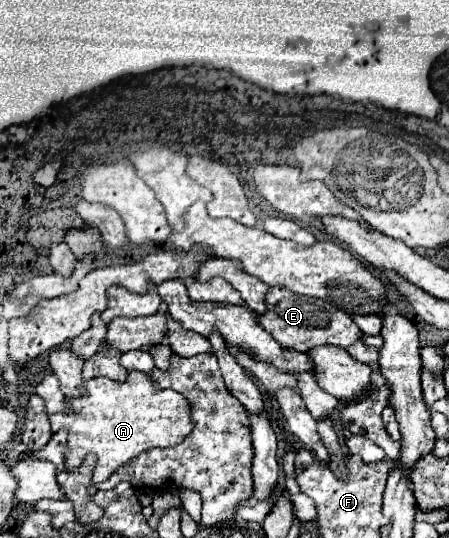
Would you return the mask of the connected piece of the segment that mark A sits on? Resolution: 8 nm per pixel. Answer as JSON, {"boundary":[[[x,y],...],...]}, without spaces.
{"boundary":[[[132,371],[124,383],[96,377],[86,381],[82,391],[86,391],[86,395],[68,399],[76,413],[50,415],[50,423],[54,431],[62,427],[68,429],[66,469],[78,469],[88,453],[98,457],[92,483],[106,481],[118,467],[126,465],[146,449],[178,445],[194,429],[188,399],[174,389],[156,389],[148,373]]]}

